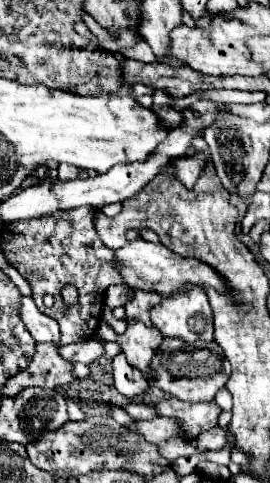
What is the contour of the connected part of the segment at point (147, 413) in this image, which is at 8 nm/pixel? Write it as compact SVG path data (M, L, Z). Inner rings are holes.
M128 403L122 407L130 417L134 419L152 419L154 417L154 409L146 407L146 405L136 405L136 403Z

